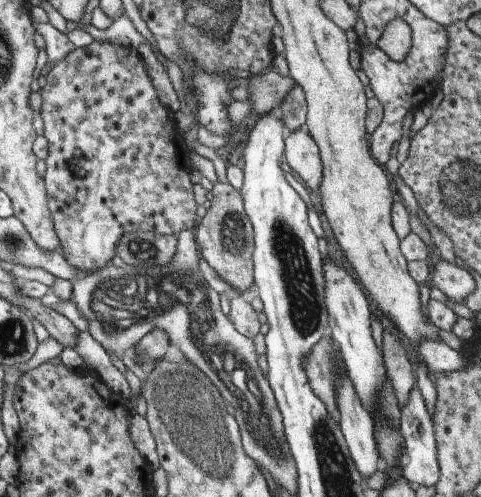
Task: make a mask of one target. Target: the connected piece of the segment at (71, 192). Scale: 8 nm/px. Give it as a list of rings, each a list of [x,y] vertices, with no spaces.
[[[96,41],[84,48],[75,47],[64,60],[59,60],[46,77],[46,85],[40,90],[42,95],[42,110],[40,114],[44,123],[44,136],[48,140],[49,155],[45,159],[47,164],[46,174],[43,177],[46,187],[48,208],[52,217],[56,236],[60,240],[59,252],[78,268],[80,274],[94,274],[102,270],[116,256],[116,244],[118,240],[131,232],[158,232],[163,235],[177,235],[184,230],[194,231],[199,220],[196,210],[198,204],[194,200],[194,188],[190,180],[192,174],[192,163],[188,150],[181,133],[175,126],[173,113],[167,109],[158,98],[158,93],[146,68],[143,65],[142,56],[137,49],[130,45],[117,45],[111,41]]]

